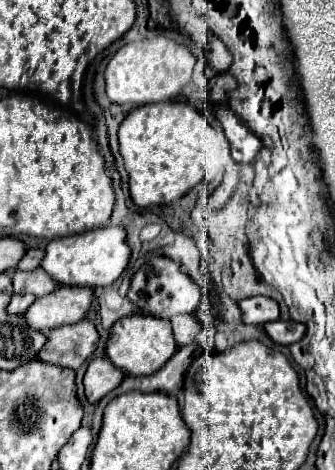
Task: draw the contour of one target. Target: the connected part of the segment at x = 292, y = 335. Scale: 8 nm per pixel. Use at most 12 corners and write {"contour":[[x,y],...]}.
{"contour":[[295,321],[265,325],[277,345],[293,345],[305,337],[305,325]]}

